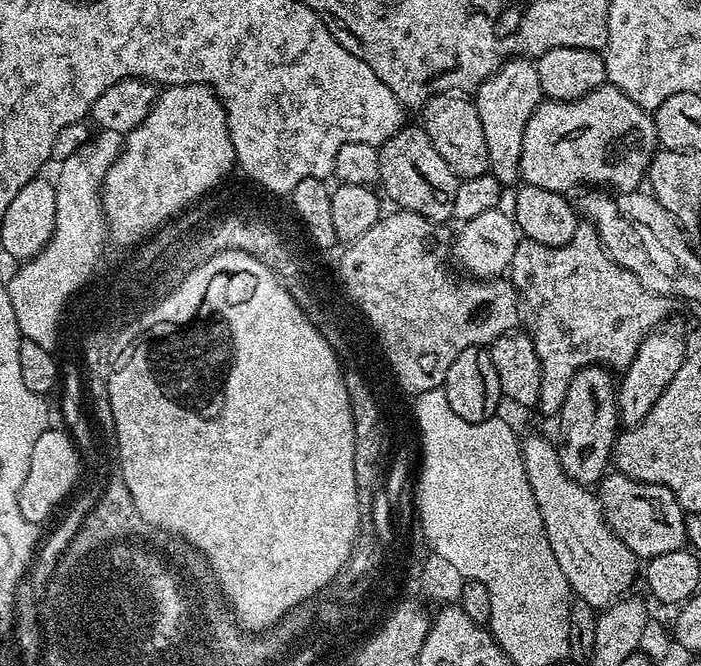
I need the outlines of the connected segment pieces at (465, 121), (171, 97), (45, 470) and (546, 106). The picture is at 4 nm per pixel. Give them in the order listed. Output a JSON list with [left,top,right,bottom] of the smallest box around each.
[[419,94,488,180],[105,84,236,241],[18,426,82,524],[520,86,658,193]]

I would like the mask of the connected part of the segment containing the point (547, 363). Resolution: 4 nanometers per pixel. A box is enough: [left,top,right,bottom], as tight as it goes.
[506,222,673,413]

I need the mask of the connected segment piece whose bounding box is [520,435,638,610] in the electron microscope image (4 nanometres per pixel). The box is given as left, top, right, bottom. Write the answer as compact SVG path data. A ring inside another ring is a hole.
M525 435L520 453L530 490L534 490L534 502L538 502L538 514L542 514L550 550L554 550L554 558L558 558L558 566L566 574L573 593L595 610L603 610L629 595L633 591L632 583L638 580L638 558L605 522L599 495L574 482L562 470L560 449L546 437Z

